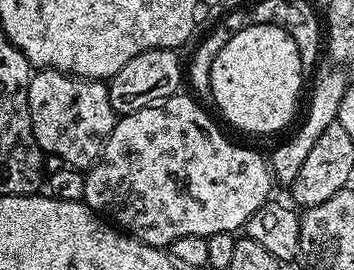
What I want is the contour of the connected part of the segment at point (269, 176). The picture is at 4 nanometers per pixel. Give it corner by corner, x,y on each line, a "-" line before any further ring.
177,93
164,100
163,103
156,103
153,107
146,109
138,109
129,115
121,115
116,120
114,129
110,133
110,137
106,141
106,145
102,149
99,159
87,168
84,180
86,181
86,193
83,202
88,204
90,210
95,211
97,215
105,220
111,221
117,228
123,229
127,234
132,235
136,239
142,240
146,245
158,247
161,249
171,248
174,241
178,241
178,237
202,237
207,239
209,235
214,233
233,233
239,232
243,228
244,222
250,217
250,213
254,213
254,209
258,209
263,203
269,202
268,195
274,188
274,176
269,160
264,159
256,151
251,151
248,147
239,147
236,143
231,143
226,136
220,132
221,124
211,119
198,104
197,100
191,94

